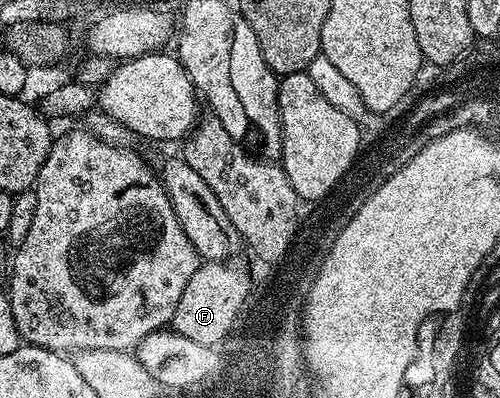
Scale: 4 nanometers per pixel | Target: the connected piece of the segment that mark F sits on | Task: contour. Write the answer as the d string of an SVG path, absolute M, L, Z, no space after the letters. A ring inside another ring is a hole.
M209 261L200 264L194 275L190 275L190 283L186 283L186 291L182 291L182 299L178 299L178 307L170 322L173 330L196 343L211 347L220 345L219 341L231 331L248 297L247 275L230 264Z

